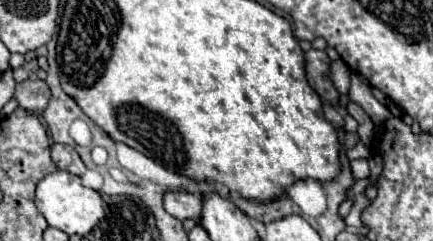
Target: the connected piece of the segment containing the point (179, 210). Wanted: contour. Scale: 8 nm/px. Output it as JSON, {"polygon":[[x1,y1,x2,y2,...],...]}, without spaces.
{"polygon":[[169,190,163,196,163,206,177,220,185,220,185,218,197,220,201,214,201,196,185,190,175,190,175,192]]}

